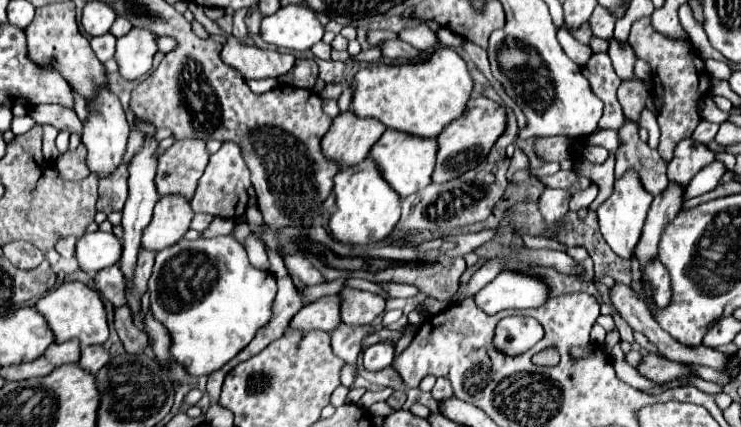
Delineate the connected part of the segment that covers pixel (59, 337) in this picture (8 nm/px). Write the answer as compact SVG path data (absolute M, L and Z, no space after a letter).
M79 281L63 283L57 289L49 291L47 295L43 295L37 301L37 309L43 313L49 327L53 329L57 343L63 343L63 341L69 341L75 337L81 341L83 347L87 347L87 345L103 345L109 337L107 311L101 301L101 295L95 289L91 289Z

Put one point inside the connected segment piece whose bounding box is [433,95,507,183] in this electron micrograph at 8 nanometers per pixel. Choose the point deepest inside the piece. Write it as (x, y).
(464, 143)

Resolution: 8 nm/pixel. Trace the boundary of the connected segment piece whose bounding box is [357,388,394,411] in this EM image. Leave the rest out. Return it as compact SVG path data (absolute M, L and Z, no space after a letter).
M385 388L383 391L367 391L367 393L359 399L359 403L357 403L357 405L359 405L361 409L365 409L365 411L367 411L373 403L377 403L377 401L381 401L381 399L385 401L393 391L394 390L391 388Z

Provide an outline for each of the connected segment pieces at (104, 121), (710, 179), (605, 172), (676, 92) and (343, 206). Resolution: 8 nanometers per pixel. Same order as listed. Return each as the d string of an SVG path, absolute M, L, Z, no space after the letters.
M101 89L101 93L97 95L97 103L99 105L87 105L89 119L87 119L87 123L83 123L83 145L87 147L85 163L87 163L89 171L95 173L97 179L105 179L111 173L115 173L115 169L123 163L131 127L125 119L125 111L123 111L119 99L115 97L115 93Z
M715 161L713 165L707 165L705 169L701 169L701 173L697 173L697 177L693 177L693 181L685 187L683 191L683 199L691 199L697 197L701 193L707 193L711 189L715 189L719 185L721 175L725 173L725 165L721 161Z
M611 155L603 165L593 165L587 159L579 159L575 163L575 167L573 167L575 173L589 177L599 187L599 193L595 201L589 205L591 211L595 211L613 193L613 181L615 181L615 177L613 177L613 165L615 165L615 157Z
M643 17L633 23L629 45L633 47L635 55L643 61L647 61L653 69L653 85L655 97L663 101L663 109L657 115L659 127L661 127L661 143L659 143L659 155L669 163L673 159L673 149L681 139L691 137L693 129L699 125L701 117L697 115L697 101L703 97L703 89L699 87L699 75L695 69L697 53L693 51L693 45L683 39L667 37L653 29L651 17Z
M367 157L365 161L343 167L335 177L335 195L337 211L333 213L329 227L333 237L347 245L373 245L389 237L393 227L401 217L401 197L397 191L383 179L377 163Z

